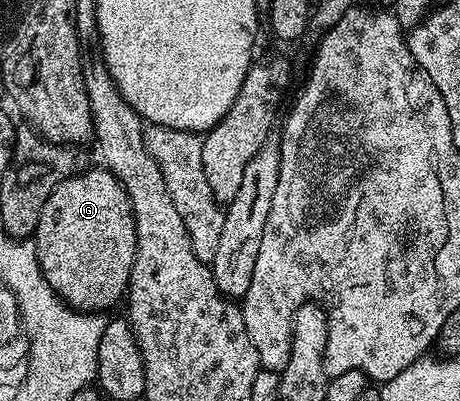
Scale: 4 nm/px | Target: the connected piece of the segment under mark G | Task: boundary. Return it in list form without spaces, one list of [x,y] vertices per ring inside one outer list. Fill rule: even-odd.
[[[98,167],[76,172],[49,194],[41,206],[33,243],[39,269],[54,292],[78,312],[103,314],[127,295],[137,230],[125,186],[106,167]]]

